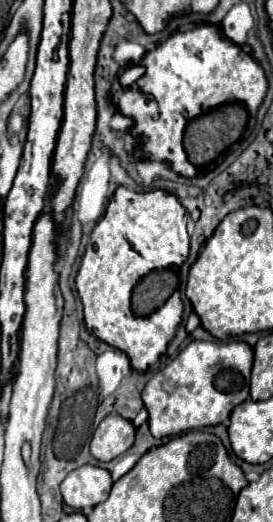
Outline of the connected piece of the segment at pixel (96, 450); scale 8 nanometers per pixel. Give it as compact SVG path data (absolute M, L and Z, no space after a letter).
M110 413L96 427L90 441L90 453L102 463L112 461L132 447L134 433L136 429L128 419L116 413Z

